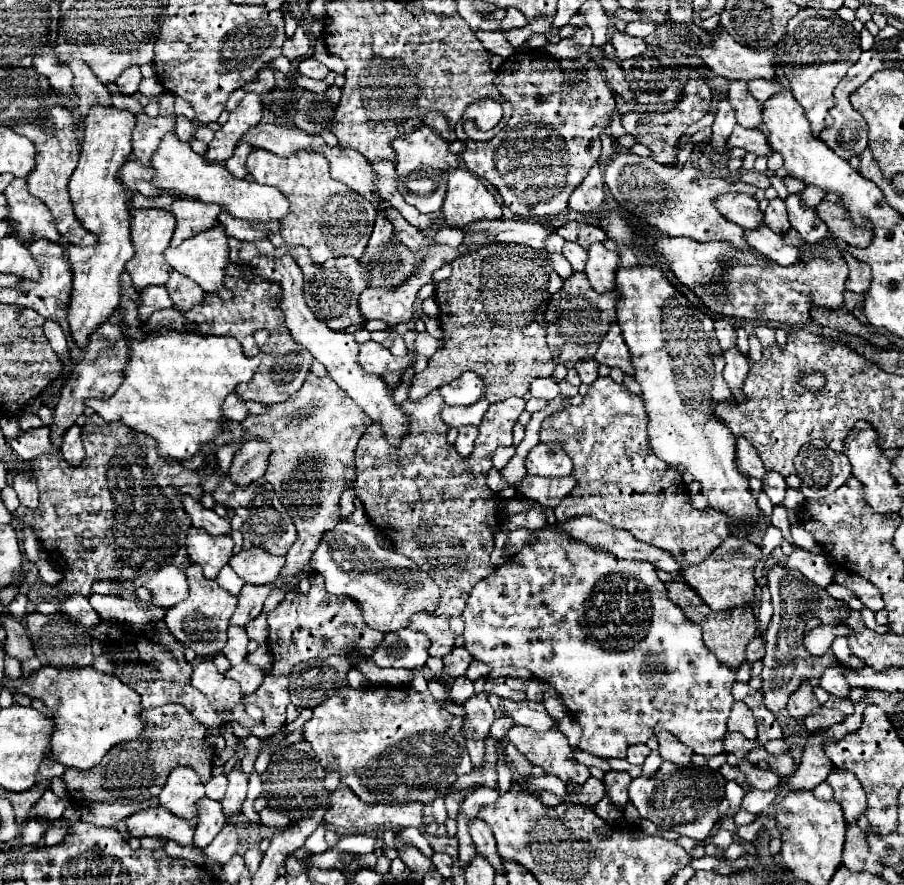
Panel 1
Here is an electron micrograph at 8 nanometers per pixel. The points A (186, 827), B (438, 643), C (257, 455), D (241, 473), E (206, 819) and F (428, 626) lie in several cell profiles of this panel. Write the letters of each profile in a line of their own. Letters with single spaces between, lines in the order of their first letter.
A
B F
C D
E

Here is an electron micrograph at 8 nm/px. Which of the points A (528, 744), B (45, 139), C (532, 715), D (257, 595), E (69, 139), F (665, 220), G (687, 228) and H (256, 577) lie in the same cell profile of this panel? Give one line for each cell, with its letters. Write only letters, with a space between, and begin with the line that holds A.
A
B E
C
D
F G
H

